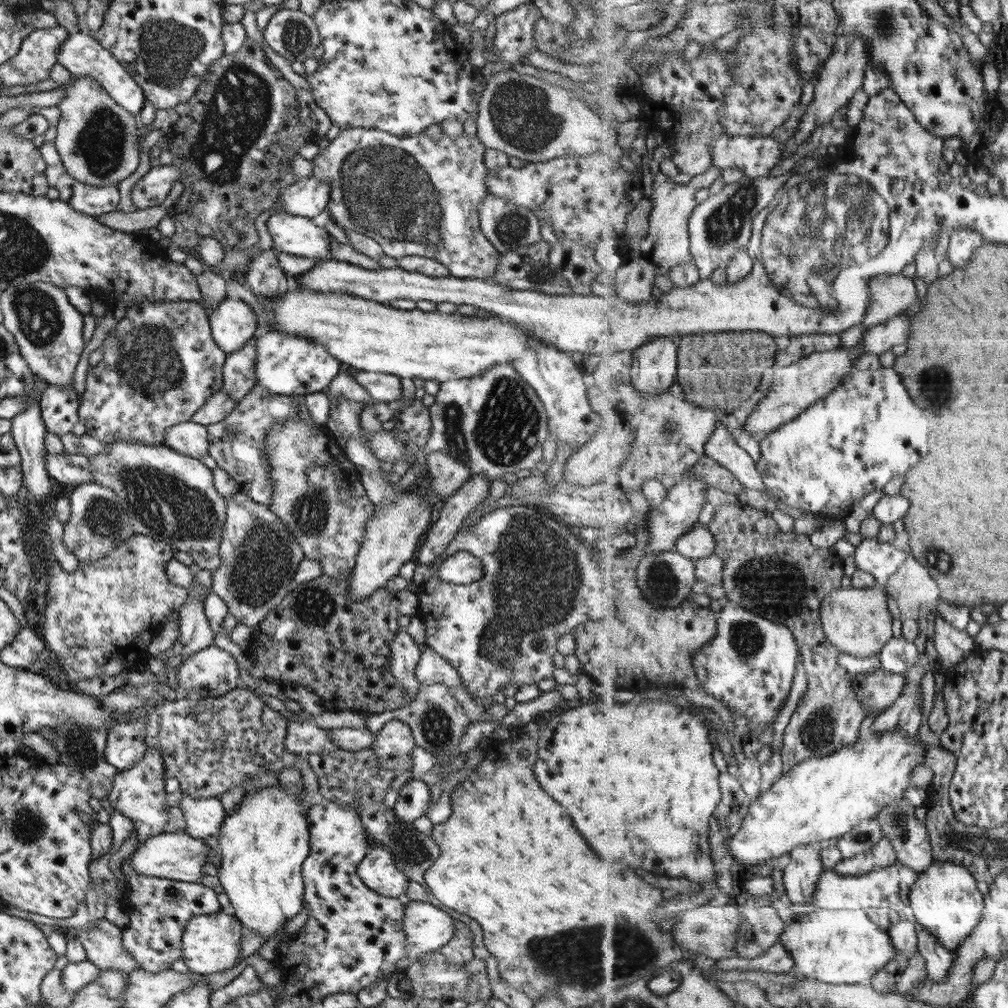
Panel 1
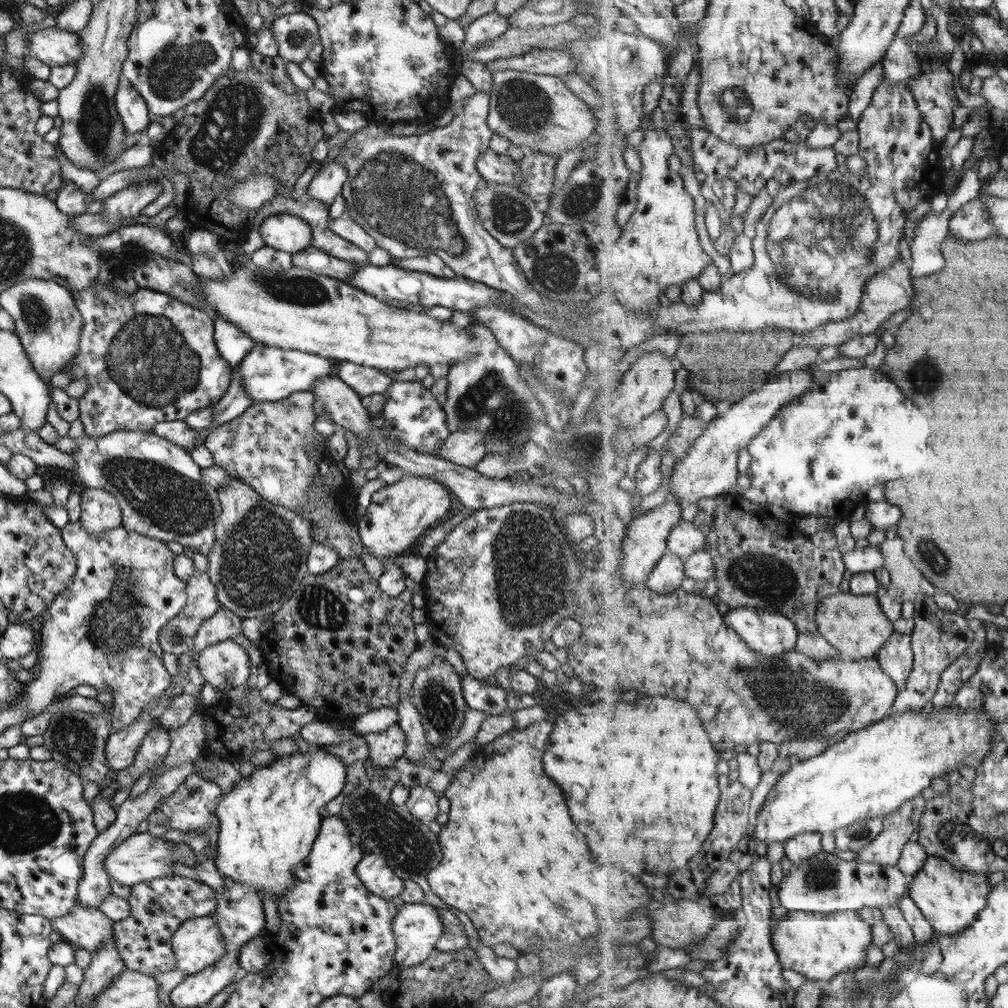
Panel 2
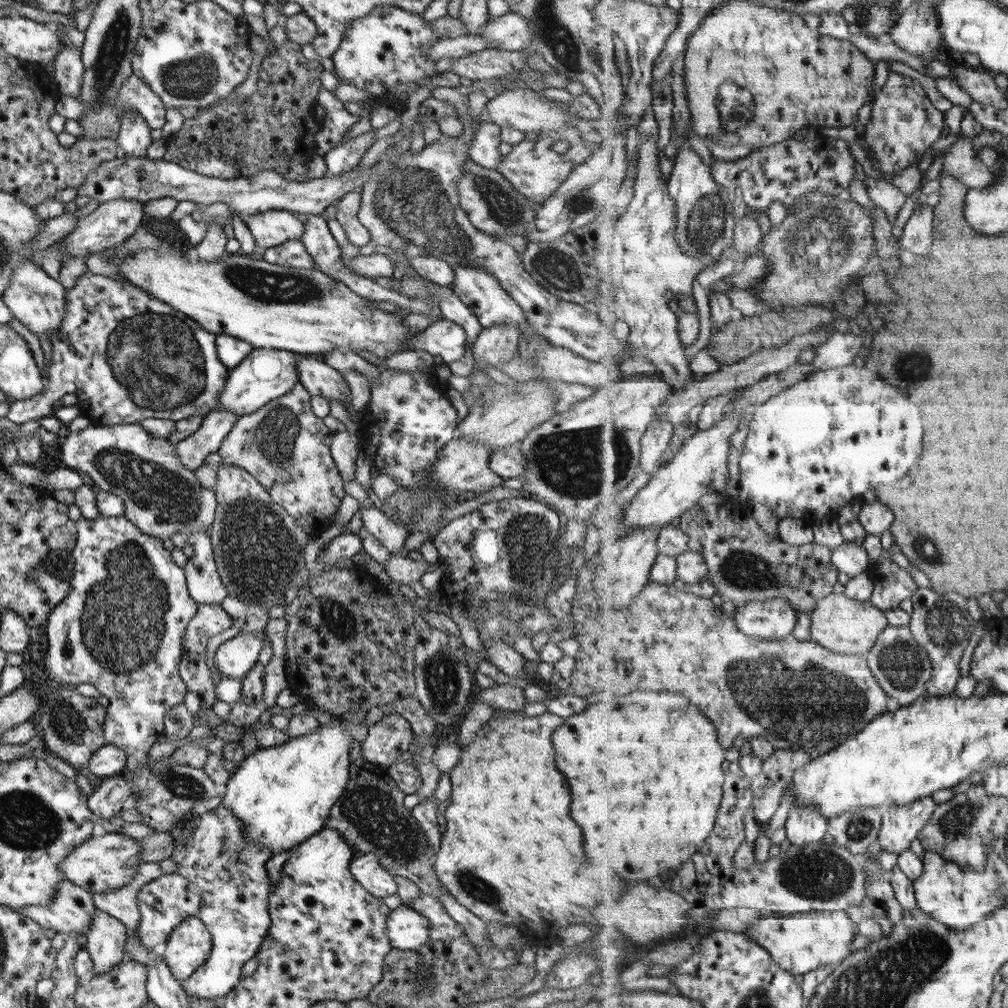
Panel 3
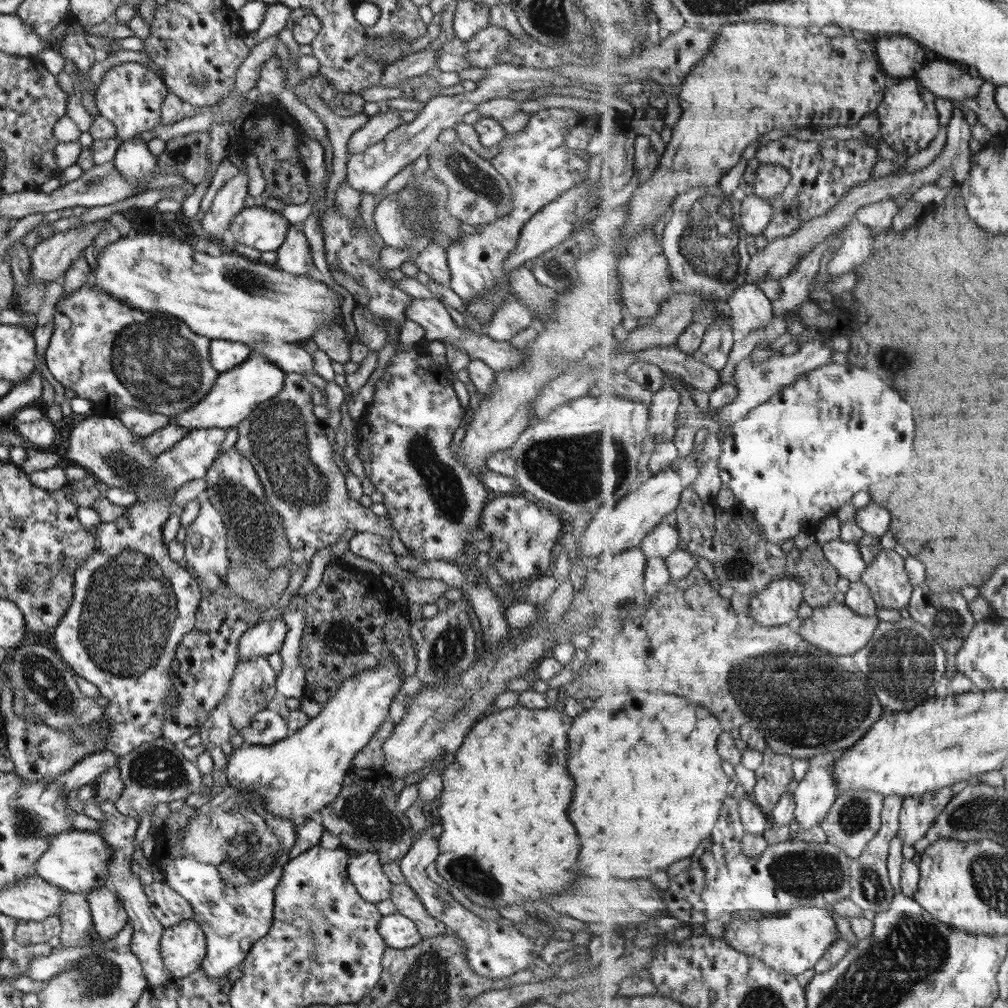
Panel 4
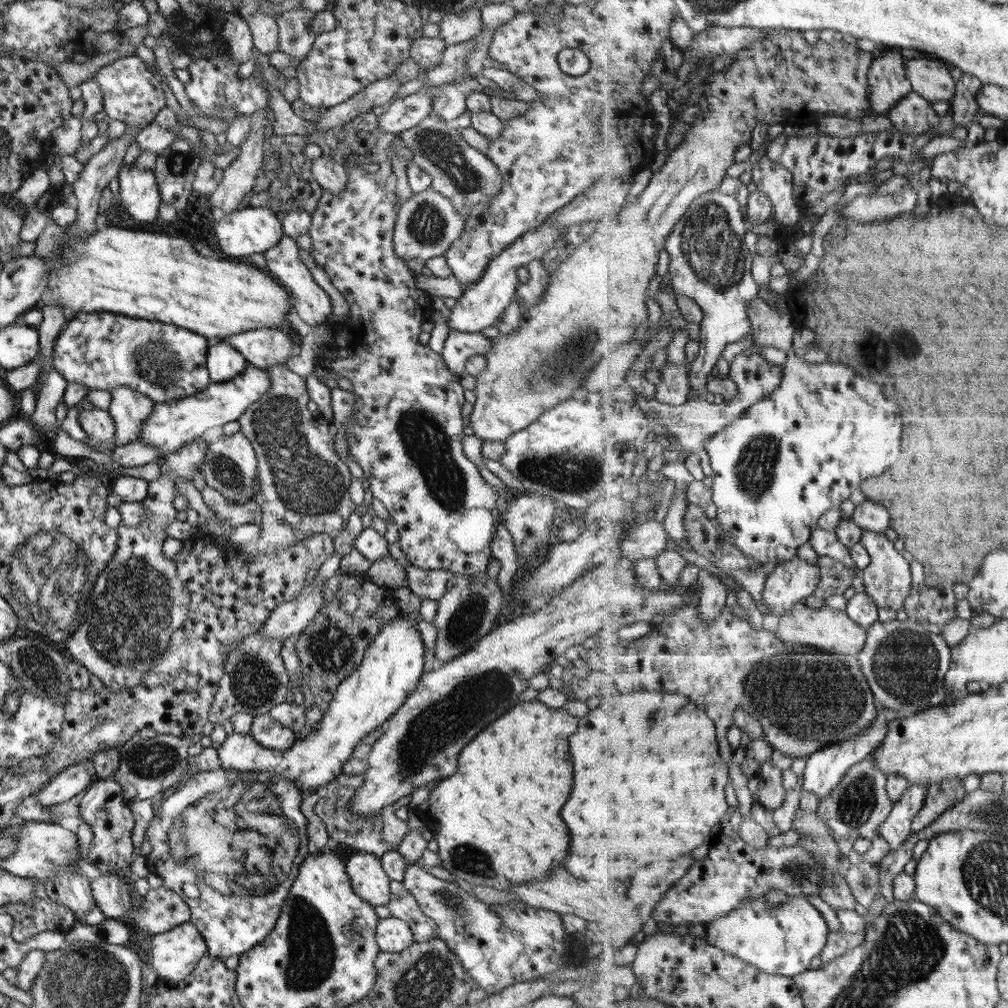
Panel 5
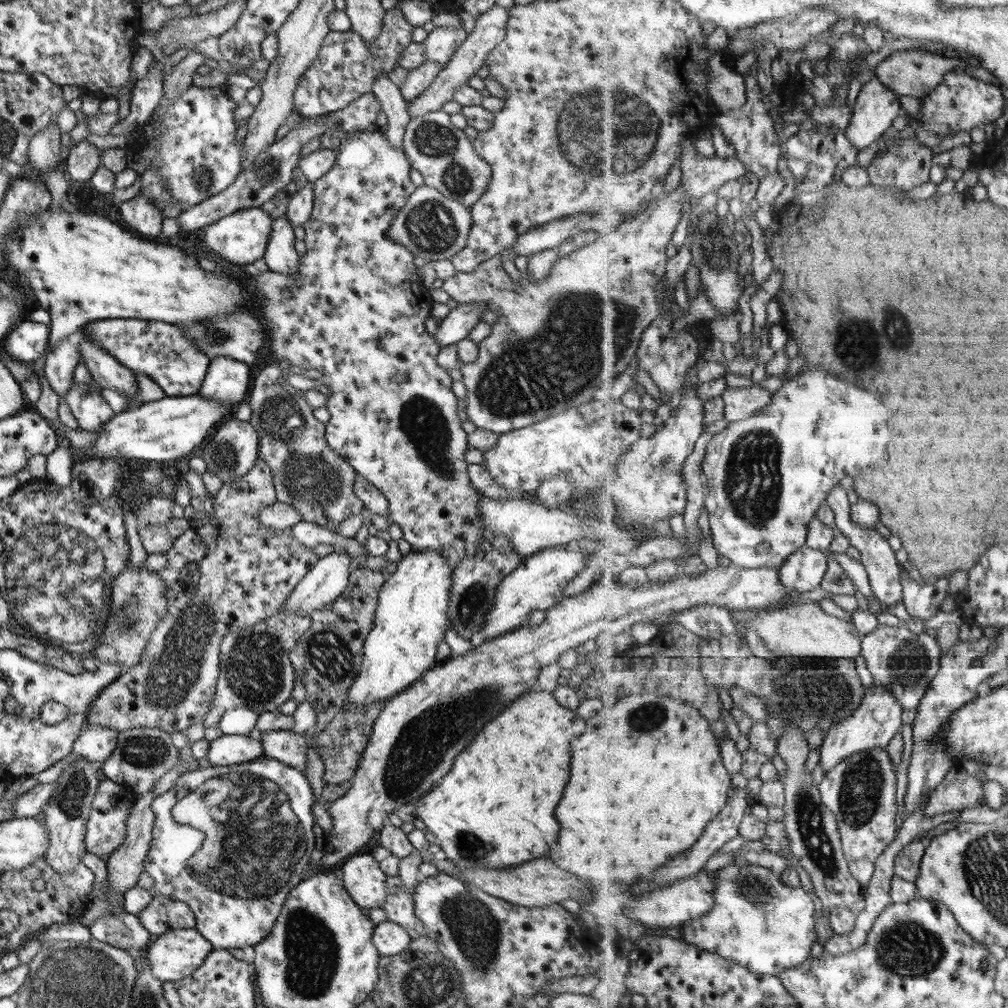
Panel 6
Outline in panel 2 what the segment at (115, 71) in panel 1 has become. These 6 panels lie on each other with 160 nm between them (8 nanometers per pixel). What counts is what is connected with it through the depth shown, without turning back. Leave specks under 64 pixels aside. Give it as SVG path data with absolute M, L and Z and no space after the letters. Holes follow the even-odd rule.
M55 27L45 28L44 30L30 34L26 41L29 43L27 43L25 55L31 55L37 61L41 61L50 67L61 64L76 64L82 57L82 42L77 33L72 34ZM119 84L114 98L114 105L122 120L125 134L135 134L135 132L145 130L150 122L150 115L137 90Z

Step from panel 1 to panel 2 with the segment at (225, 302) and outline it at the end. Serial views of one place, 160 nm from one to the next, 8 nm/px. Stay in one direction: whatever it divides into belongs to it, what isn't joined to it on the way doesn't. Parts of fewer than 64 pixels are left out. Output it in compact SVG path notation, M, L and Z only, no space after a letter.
M216 316L212 321L212 337L219 356L231 367L251 350L254 343L243 331L240 331L231 321Z

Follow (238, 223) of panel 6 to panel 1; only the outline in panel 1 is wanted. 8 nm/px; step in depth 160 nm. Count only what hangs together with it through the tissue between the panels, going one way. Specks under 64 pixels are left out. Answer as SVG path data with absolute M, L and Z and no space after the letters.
M280 211L269 215L264 225L274 250L321 260L329 257L327 232L317 227L310 218Z

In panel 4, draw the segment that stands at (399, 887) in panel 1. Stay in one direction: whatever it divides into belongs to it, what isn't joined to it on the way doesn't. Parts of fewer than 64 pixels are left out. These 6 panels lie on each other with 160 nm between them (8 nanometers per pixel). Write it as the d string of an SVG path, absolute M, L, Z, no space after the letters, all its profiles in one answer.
M366 851L349 857L346 875L363 900L375 905L390 898L393 884L383 874L382 864L376 853Z

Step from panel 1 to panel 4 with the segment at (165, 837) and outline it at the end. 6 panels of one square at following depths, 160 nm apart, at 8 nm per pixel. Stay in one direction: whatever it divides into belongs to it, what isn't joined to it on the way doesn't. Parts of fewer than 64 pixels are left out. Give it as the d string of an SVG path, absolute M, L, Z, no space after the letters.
M70 829L54 834L49 839L47 850L34 864L35 876L62 888L64 891L86 895L98 886L104 886L108 878L108 862L112 857L112 848L104 838L97 834Z

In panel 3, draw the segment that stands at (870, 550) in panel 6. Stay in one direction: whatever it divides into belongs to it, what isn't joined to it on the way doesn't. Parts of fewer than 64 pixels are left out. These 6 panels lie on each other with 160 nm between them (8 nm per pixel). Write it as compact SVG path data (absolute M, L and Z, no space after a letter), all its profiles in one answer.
M891 558L872 564L869 576L874 580L871 602L885 612L899 609L901 602L917 592L917 584L909 572L901 570Z

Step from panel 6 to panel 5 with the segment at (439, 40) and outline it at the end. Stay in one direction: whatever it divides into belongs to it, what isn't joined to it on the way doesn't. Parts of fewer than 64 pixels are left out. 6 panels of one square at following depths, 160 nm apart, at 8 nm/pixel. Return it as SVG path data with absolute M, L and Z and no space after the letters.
M471 7L455 14L453 12L451 14L441 13L441 21L438 26L439 35L437 38L443 40L446 48L473 39L481 31L480 10Z

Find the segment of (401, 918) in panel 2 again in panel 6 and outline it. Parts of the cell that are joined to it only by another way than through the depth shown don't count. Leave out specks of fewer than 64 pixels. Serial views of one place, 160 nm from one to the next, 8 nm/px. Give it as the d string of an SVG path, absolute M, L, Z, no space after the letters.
M389 921L374 926L371 934L371 944L375 946L378 956L399 954L407 947L410 940L403 927Z

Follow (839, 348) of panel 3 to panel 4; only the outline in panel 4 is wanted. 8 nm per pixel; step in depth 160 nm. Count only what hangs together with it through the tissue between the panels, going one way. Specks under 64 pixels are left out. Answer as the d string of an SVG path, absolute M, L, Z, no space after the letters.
M814 338L810 343L801 343L801 345L799 352L795 354L777 354L771 360L766 360L766 362L754 362L750 354L737 364L733 372L733 378L740 390L740 396L736 398L733 404L728 404L724 408L712 407L712 410L718 412L716 418L722 421L717 422L717 424L732 425L739 422L739 420L743 420L750 410L765 404L775 393L781 392L786 386L797 382L804 374L832 363L834 351L831 346L824 346L817 338Z

